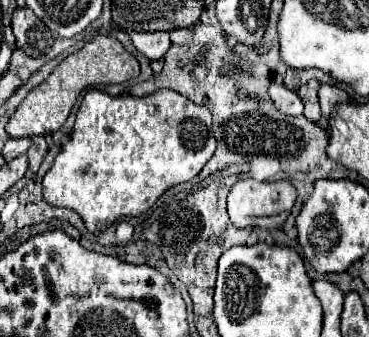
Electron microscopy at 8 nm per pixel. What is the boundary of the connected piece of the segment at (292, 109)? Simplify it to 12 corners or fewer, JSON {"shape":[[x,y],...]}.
{"shape":[[270,85],[270,99],[286,115],[302,115],[302,99],[284,85]]}

